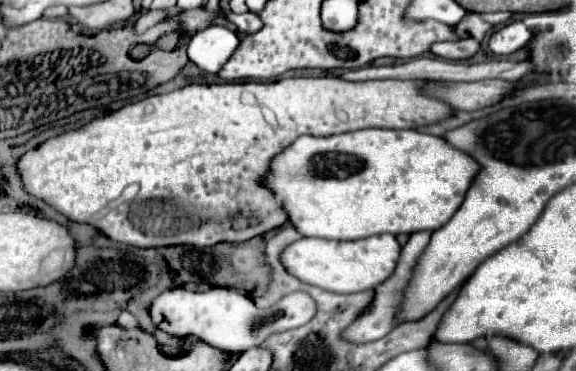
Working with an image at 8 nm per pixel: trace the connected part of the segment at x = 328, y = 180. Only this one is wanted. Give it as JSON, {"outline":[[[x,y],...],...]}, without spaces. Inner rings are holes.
{"outline":[[[368,128],[368,130],[356,130],[356,132],[344,132],[344,134],[332,134],[332,136],[298,136],[288,148],[278,152],[272,162],[270,162],[270,172],[264,176],[262,184],[270,188],[270,192],[276,196],[278,206],[284,210],[288,216],[288,222],[294,226],[296,232],[302,236],[312,236],[312,238],[324,238],[324,240],[358,240],[358,238],[368,238],[376,234],[414,234],[418,230],[436,230],[438,226],[444,226],[454,212],[460,208],[466,190],[472,184],[472,178],[478,172],[478,164],[466,156],[464,152],[458,152],[450,144],[446,144],[440,136],[422,136],[422,132],[414,130],[380,130],[380,128]]]}

